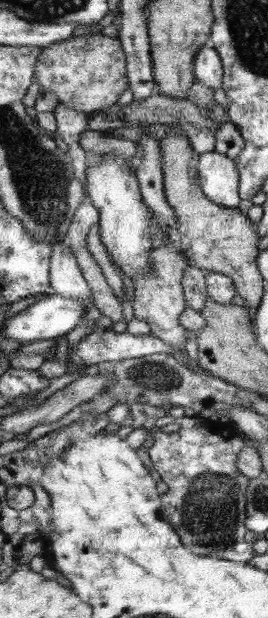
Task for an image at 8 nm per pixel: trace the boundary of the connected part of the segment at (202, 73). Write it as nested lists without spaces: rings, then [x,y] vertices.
[[[209,42],[205,43],[195,56],[194,74],[195,78],[208,88],[212,90],[222,88],[223,66],[221,58]]]

